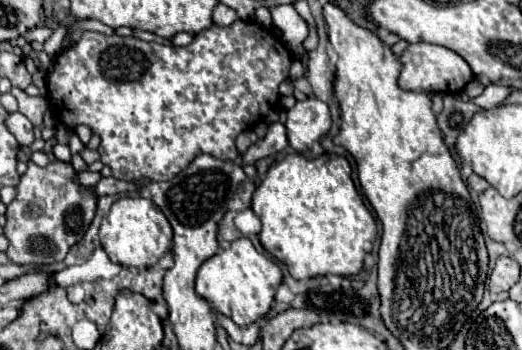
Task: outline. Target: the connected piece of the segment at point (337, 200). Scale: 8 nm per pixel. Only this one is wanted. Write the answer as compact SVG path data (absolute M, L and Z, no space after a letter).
M294 152L282 158L280 162L274 162L252 196L252 210L262 222L260 244L274 258L284 262L288 272L296 280L326 274L358 274L362 270L364 256L372 250L372 242L376 238L374 218L354 188L354 182L350 178L350 164L344 156L338 154L322 154L318 158L308 160L302 154Z

